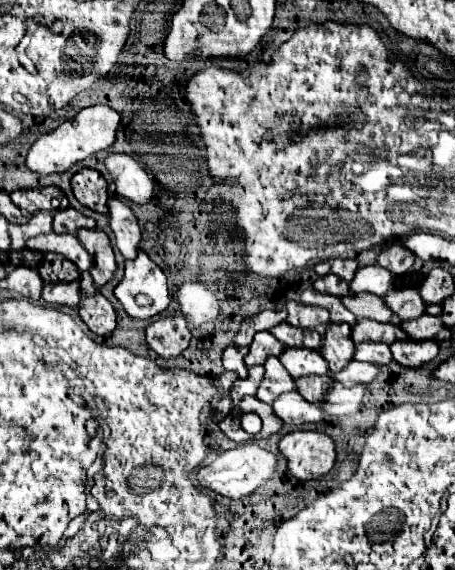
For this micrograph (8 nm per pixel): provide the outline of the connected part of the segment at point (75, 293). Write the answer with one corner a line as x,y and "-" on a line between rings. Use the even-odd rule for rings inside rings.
79,282
45,284
45,288
43,288
43,300
47,304
63,304
63,306
69,306
69,308
77,308
79,300
81,300

